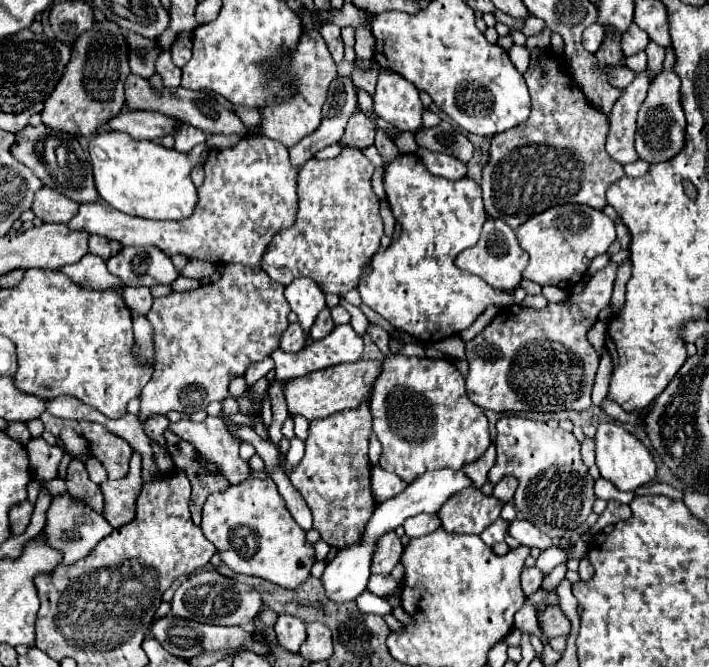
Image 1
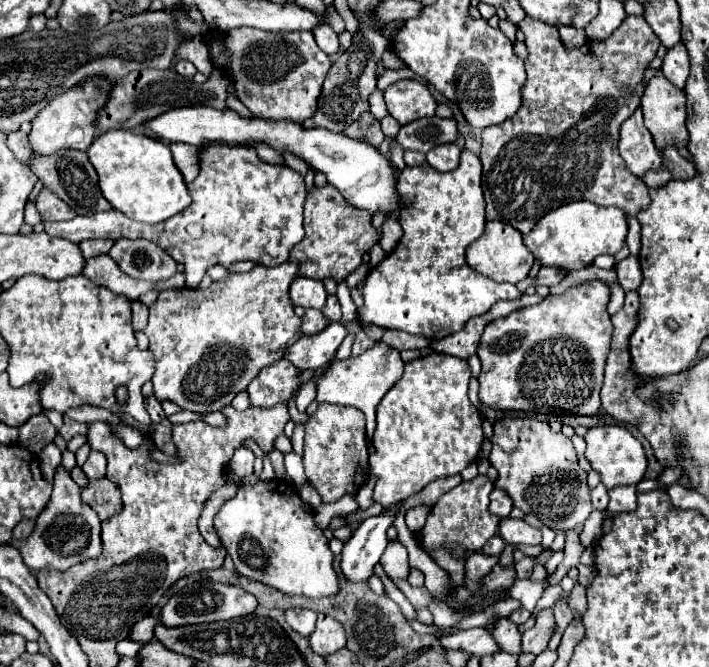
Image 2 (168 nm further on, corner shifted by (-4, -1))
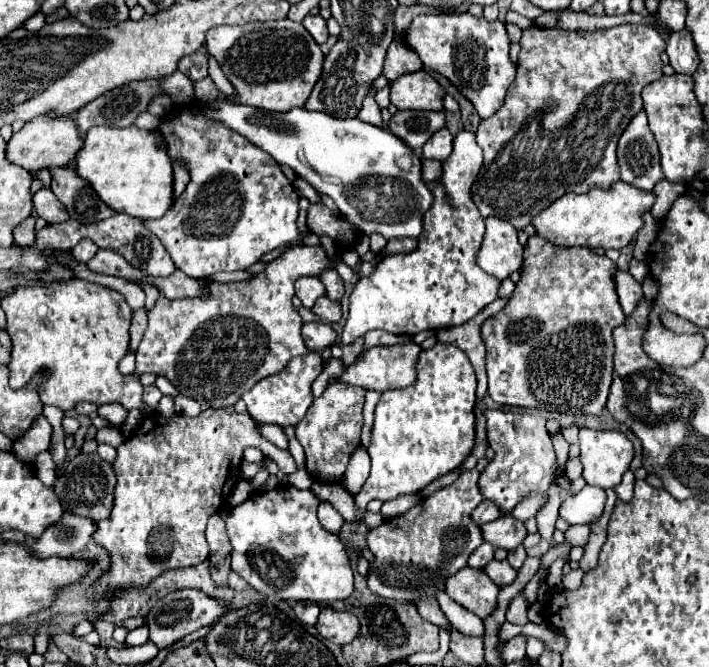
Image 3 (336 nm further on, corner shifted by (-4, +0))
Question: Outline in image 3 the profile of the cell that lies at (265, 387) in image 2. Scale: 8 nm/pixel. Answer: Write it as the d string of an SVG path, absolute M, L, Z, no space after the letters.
M307 353L295 357L279 375L269 375L267 379L261 379L255 387L251 387L245 395L243 401L247 403L249 415L259 421L259 423L275 423L279 427L289 427L297 425L309 405L313 403L311 395L311 383L317 379L321 373L321 355L319 353Z

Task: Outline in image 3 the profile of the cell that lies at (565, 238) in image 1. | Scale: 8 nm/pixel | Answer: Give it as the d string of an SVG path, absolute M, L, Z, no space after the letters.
M615 183L611 191L593 187L587 195L567 193L539 215L535 215L533 225L537 235L547 239L555 247L589 247L589 249L623 249L633 241L637 231L643 227L643 211L651 209L655 195L641 191L627 183Z

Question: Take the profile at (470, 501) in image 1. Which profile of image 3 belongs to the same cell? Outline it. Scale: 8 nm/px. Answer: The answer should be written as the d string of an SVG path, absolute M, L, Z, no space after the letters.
M477 469L461 471L453 485L435 491L401 517L385 521L381 527L369 531L367 543L375 561L367 583L375 595L397 601L435 597L437 589L443 589L447 577L467 567L469 555L485 541L481 527L471 519L471 511L483 501L477 481Z

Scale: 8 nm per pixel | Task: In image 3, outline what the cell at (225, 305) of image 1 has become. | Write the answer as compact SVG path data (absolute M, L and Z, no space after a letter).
M297 245L283 251L275 261L265 267L265 271L257 273L253 279L241 283L213 283L207 289L207 295L199 295L195 299L171 301L159 297L155 307L149 311L149 327L137 347L137 371L167 377L179 389L179 393L199 401L203 409L233 407L243 397L243 393L247 393L247 389L253 387L257 381L265 379L267 375L279 373L289 359L307 353L307 347L301 337L303 319L293 307L293 285L299 277L319 275L327 267L335 267L341 279L351 285L357 283L361 277L343 261L333 265L333 261L325 255L323 247Z

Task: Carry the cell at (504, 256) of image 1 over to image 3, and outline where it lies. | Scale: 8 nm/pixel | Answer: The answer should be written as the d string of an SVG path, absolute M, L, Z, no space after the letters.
M487 217L485 225L487 231L477 255L477 263L483 271L495 275L499 281L509 279L511 273L519 271L523 265L523 247L519 245L517 229L497 217Z

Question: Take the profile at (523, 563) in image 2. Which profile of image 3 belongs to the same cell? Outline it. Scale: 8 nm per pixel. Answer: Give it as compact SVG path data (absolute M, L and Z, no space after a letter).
M519 545L519 547L513 549L513 551L509 551L509 555L507 555L507 561L509 561L511 567L515 567L515 569L521 569L521 565L523 565L525 559L527 559L527 553L525 553L525 547L523 547L523 545Z

